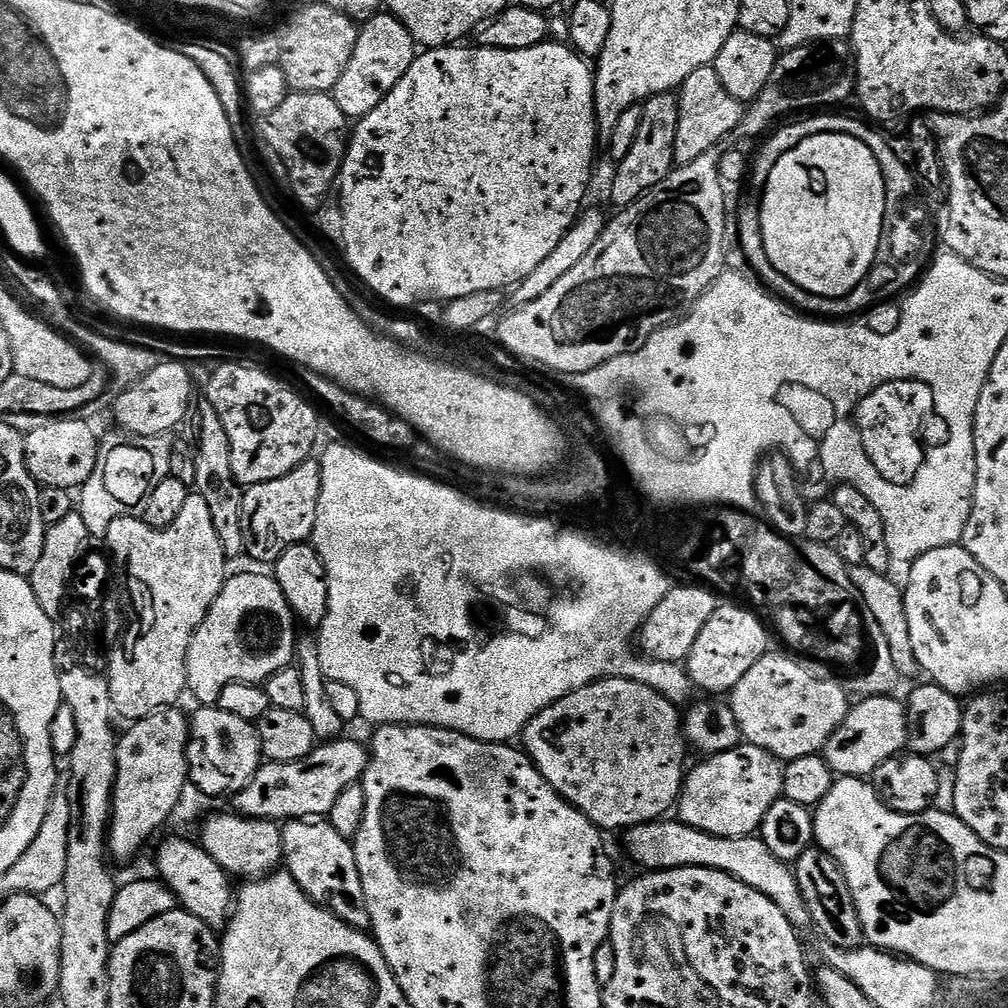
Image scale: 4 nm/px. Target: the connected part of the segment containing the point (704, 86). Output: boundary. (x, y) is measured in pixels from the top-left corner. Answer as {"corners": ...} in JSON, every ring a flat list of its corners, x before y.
{"corners":[[715,67,694,70,690,78,678,89,680,113,678,114,678,138,674,142,674,154,680,164,694,162,706,150,717,147,731,132,735,133,744,117,745,105,726,94,722,78,718,78]]}

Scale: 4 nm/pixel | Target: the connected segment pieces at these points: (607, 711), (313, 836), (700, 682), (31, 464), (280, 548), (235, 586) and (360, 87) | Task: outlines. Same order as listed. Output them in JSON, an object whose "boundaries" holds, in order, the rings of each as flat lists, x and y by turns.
{"boundaries":[[[617,676,605,678,602,680,594,680,591,684,587,684,582,690,571,692,566,698,562,698,558,702,554,702,554,706,550,706,546,710,542,710,524,727,522,733,523,751,528,753,532,759,532,764,542,774,542,778,546,778,546,782,550,782,550,786,555,792,566,802,570,802,580,811,588,821,596,825,601,830,607,828,620,828,619,830,627,830,638,826,639,824,649,824,655,820,663,820,669,815,668,812,677,807,680,793,684,787,684,778,686,775,686,767,684,768,684,748,686,749,686,733,682,727,682,716,679,716,677,705,670,703,666,698,662,698,662,694,658,694,658,690,650,690,650,686,642,686,642,682,634,682,633,680,623,680]],[[327,819,290,820,282,828,282,850,283,867,312,901,333,912,352,928,364,930,369,927,370,914,362,890,362,878,358,874,353,841,342,838]],[[721,603,714,610,710,622,706,622,706,630,702,630,694,641,694,650,690,650,686,661,688,677,699,691,701,688,704,692,728,694,768,651,767,626,750,609]],[[52,418,37,424,40,425,32,433,24,436,24,457,30,474,37,484,45,488,79,489,90,478,90,474,94,474,102,451,102,445,96,441,95,430,88,425,91,423,84,418]],[[312,458,290,470,290,474,274,478,274,482,251,485,242,502,242,538,247,559,272,566,282,554,286,554,286,550,290,550,290,546,311,541,321,490,320,466]],[[240,572,237,576,229,575,218,598,198,626,188,651,188,686,187,691,200,706,219,705,222,690,231,684,263,685,278,670,289,667,297,659,298,621,292,613,282,586,278,586,275,575,263,576,260,572]],[[377,14,363,21,354,54,350,54,350,62,346,62,346,70,342,78,338,78,338,86,330,93,334,102,338,102,338,110,342,110,349,121,359,122,384,101,386,94,390,94,398,82,402,82,417,55,416,39,397,16]]]}

